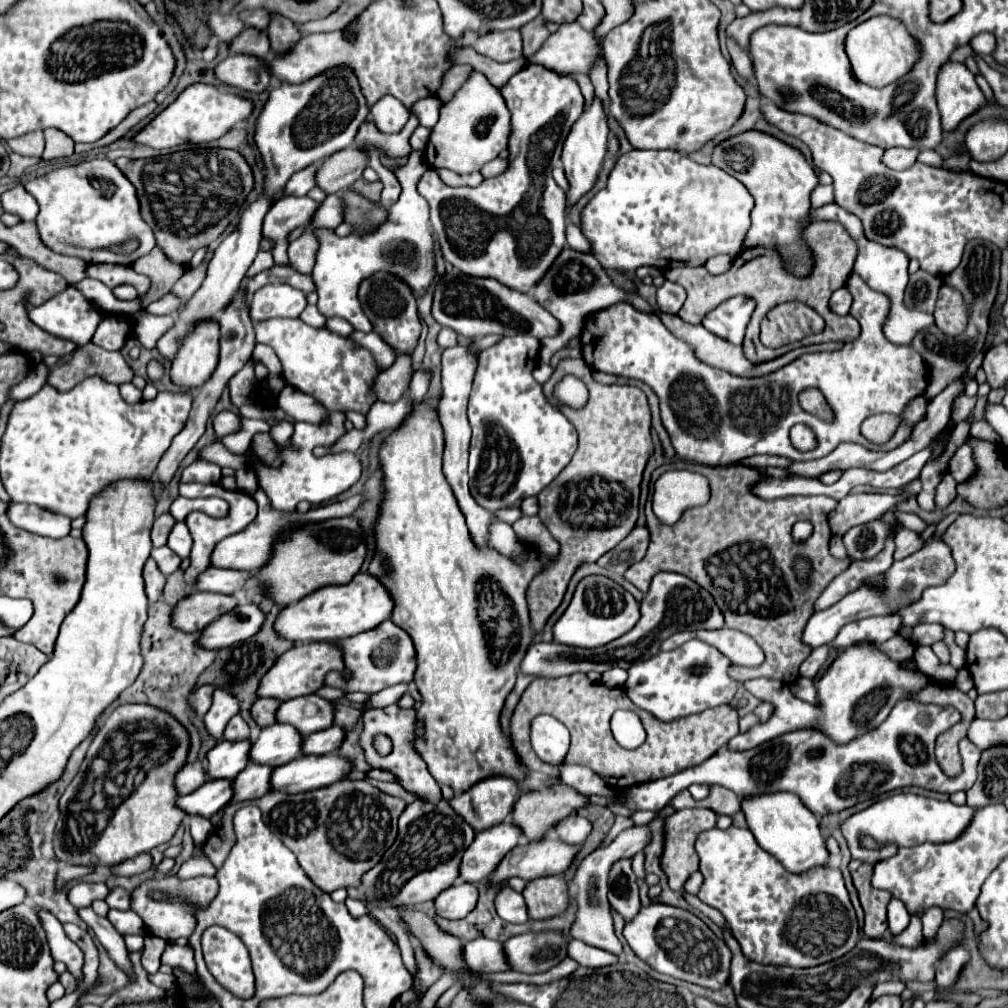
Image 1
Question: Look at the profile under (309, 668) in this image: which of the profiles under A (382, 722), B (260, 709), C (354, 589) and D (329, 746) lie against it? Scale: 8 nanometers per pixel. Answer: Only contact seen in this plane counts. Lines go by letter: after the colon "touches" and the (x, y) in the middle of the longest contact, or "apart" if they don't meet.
A: apart
B: touches (270, 698)
C: touches (314, 641)
D: apart

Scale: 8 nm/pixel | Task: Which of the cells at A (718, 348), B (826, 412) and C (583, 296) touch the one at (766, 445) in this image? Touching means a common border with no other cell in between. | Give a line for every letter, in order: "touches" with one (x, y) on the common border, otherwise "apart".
A: touches (732, 373)
B: touches (812, 413)
C: touches (592, 313)

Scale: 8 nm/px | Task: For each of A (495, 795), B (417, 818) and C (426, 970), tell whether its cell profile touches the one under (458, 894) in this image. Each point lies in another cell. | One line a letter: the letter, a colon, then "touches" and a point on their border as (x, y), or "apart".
A: apart
B: touches (444, 889)
C: apart

